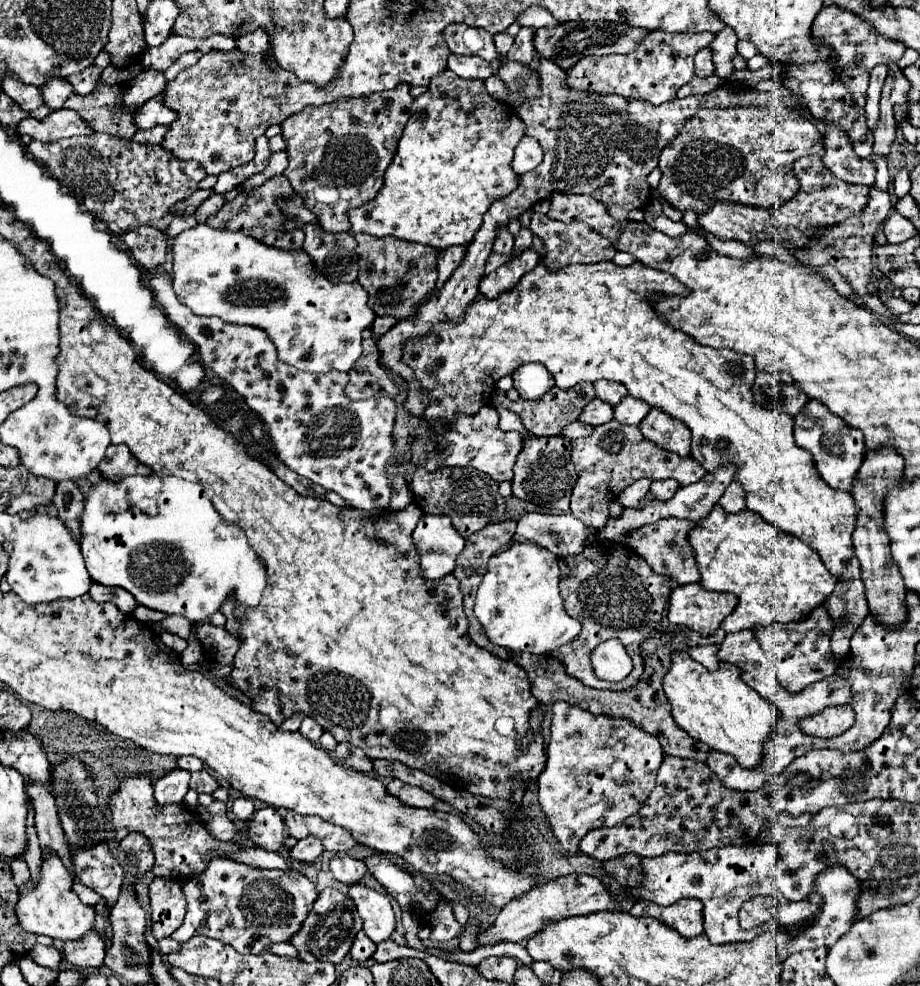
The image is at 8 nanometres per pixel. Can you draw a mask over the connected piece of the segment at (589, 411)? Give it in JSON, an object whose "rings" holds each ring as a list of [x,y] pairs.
{"rings":[[[594,398],[580,414],[578,420],[598,426],[598,424],[606,424],[608,420],[614,418],[614,406],[608,406],[608,402],[600,402],[600,398]]]}

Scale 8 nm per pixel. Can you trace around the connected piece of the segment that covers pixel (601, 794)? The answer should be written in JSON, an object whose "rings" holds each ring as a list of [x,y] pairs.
{"rings":[[[556,702],[552,706],[552,740],[546,750],[548,760],[544,772],[538,776],[538,796],[542,812],[546,814],[546,822],[554,836],[558,838],[560,846],[576,854],[580,848],[582,838],[588,830],[596,830],[600,826],[616,826],[630,818],[644,806],[648,794],[652,792],[656,772],[660,762],[664,760],[662,746],[654,734],[632,726],[626,718],[604,718],[604,714],[590,714],[580,706],[572,706],[566,702]]]}

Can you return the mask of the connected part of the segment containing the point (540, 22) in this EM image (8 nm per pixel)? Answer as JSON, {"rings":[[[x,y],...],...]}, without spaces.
{"rings":[[[528,8],[528,10],[524,10],[524,14],[516,16],[516,22],[520,26],[530,26],[534,30],[542,28],[542,26],[556,26],[558,24],[558,20],[552,14],[548,14],[548,10],[544,10],[544,8]]]}

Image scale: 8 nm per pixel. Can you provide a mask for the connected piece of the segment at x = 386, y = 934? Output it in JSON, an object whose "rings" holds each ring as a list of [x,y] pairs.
{"rings":[[[362,882],[350,886],[348,894],[354,900],[360,918],[364,920],[364,932],[368,934],[368,938],[376,944],[390,938],[396,920],[388,896],[364,886]]]}

